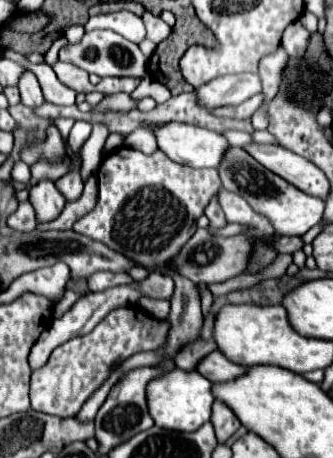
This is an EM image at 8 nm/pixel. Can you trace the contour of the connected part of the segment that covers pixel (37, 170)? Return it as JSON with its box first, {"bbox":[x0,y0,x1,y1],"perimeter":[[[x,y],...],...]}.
{"bbox":[29,159,69,187],"perimeter":[[[65,159],[61,165],[51,165],[51,163],[45,163],[45,161],[39,161],[31,167],[31,179],[29,179],[29,187],[33,187],[35,183],[39,183],[39,179],[51,179],[51,181],[57,181],[59,177],[63,177],[69,169],[69,159]]]}

